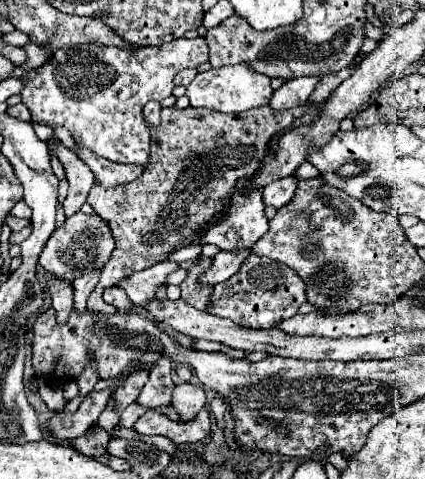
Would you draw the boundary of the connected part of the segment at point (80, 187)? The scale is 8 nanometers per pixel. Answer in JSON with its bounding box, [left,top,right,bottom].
[51,143,95,215]

